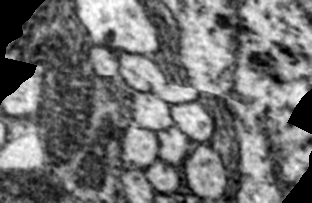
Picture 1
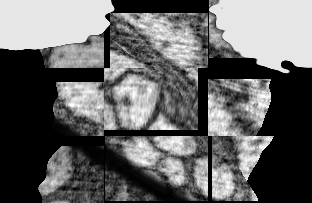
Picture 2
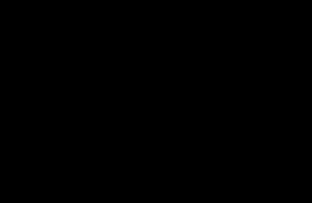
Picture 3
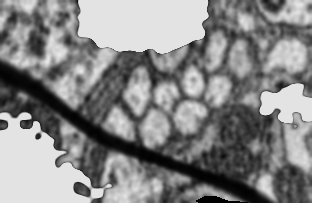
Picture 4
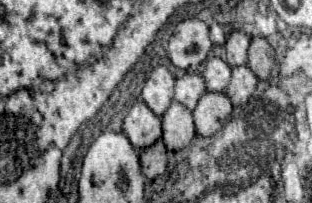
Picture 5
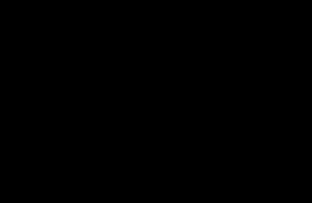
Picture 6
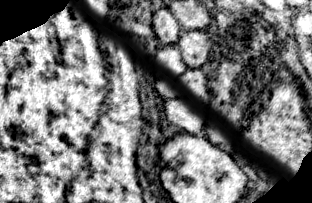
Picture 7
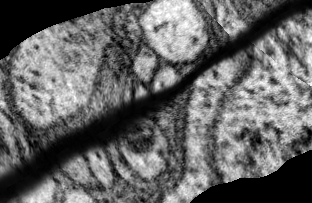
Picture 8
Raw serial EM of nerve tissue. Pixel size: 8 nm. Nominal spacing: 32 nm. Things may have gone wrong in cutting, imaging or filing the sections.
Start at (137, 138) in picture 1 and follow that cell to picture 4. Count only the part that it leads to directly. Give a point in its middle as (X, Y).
(191, 113)

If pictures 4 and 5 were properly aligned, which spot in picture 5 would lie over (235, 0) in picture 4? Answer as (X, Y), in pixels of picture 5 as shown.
(253, 0)

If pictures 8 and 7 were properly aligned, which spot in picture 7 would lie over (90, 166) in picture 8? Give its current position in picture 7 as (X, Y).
(176, 22)

